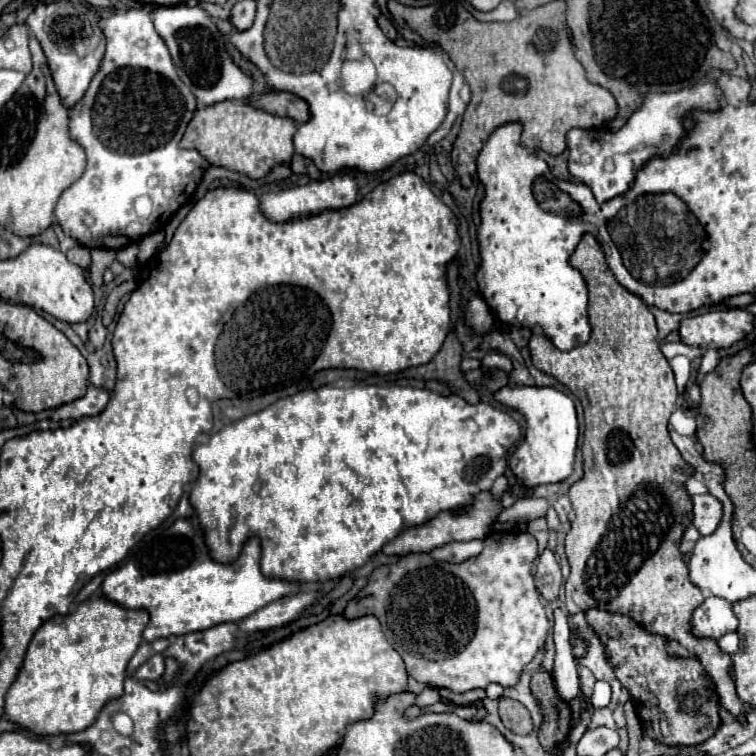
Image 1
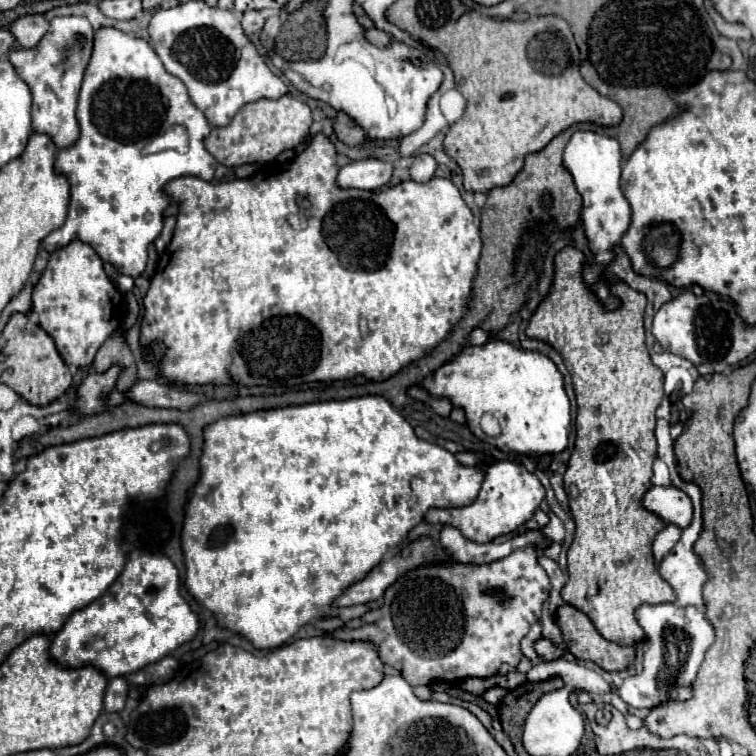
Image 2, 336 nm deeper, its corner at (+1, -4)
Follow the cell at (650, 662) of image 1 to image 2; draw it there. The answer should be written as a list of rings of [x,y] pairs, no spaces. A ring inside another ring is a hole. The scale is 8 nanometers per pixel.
[[[562,605],[558,607],[556,611],[556,623],[562,631],[562,639],[564,639],[564,645],[566,649],[576,657],[576,659],[582,659],[582,661],[594,661],[596,665],[600,665],[604,671],[624,671],[626,667],[632,665],[634,657],[636,657],[636,651],[634,647],[622,647],[622,645],[616,645],[612,641],[606,641],[598,631],[596,627],[592,625],[592,621],[582,613],[578,611],[576,607],[572,605]]]

